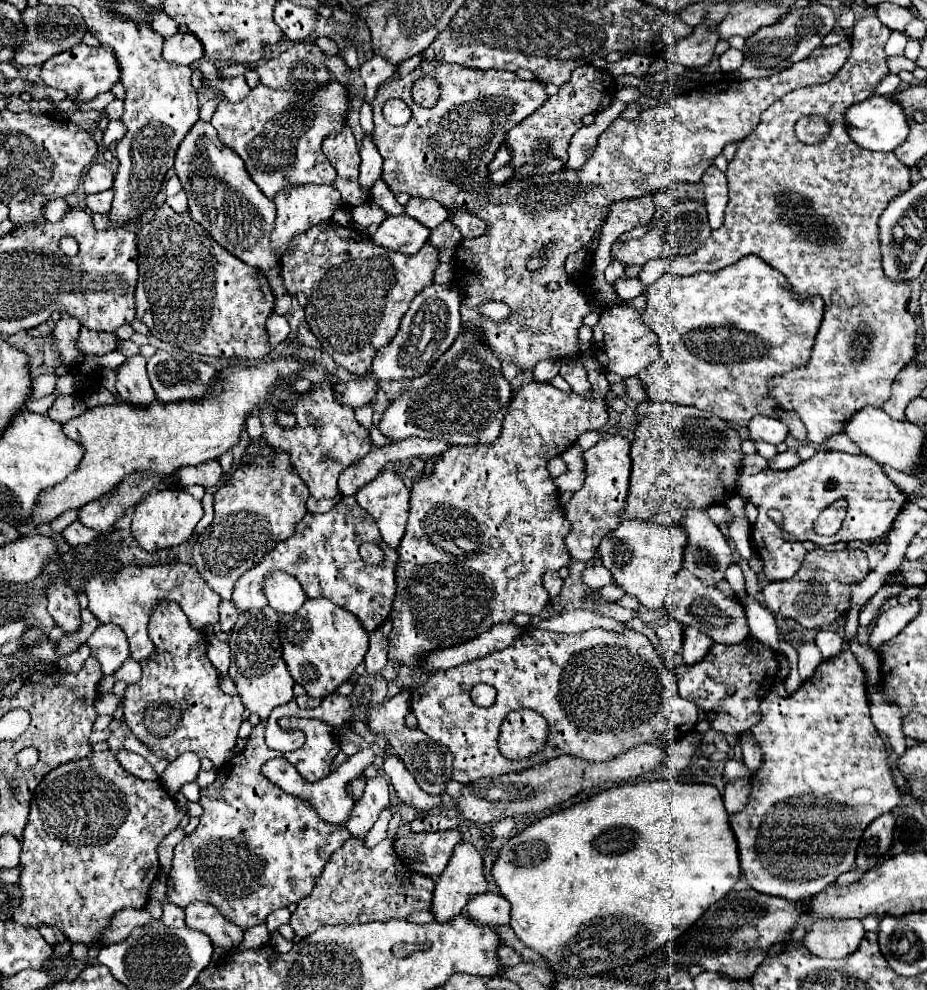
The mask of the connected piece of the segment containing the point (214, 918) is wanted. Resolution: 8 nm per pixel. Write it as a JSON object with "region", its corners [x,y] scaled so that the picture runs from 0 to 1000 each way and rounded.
{"region":[[[207,911],[198,917],[198,921],[201,921],[201,935],[207,939],[222,941],[229,947],[231,956],[252,960],[263,947],[263,939],[244,929],[235,921],[235,917],[227,915],[224,911]]]}

